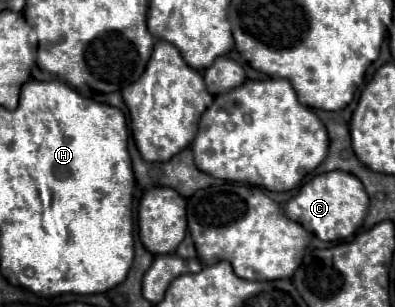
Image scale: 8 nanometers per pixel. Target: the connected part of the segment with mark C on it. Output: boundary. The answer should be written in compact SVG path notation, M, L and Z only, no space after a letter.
M329 171L307 181L299 189L299 193L287 201L285 215L301 223L309 233L317 235L319 239L333 242L351 237L361 227L367 207L369 197L363 189L363 183L355 175L345 171Z

